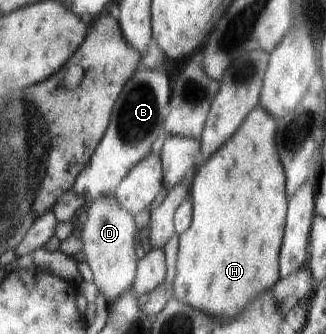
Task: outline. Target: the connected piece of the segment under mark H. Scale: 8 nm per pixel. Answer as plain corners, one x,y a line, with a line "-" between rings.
263,105
256,107
256,111
252,112
249,119
245,121
244,128
241,133
237,133
237,137
233,137
233,141
229,141
229,145
225,145
225,149
221,149
221,153
217,153
217,157
211,157
211,161
199,171
197,179
194,181
194,186
191,191
191,198
195,201
195,223
180,236
180,245
177,259
177,273
175,278
175,293
177,299
183,299
207,313
219,315
219,317
235,317
243,313
245,307
251,309
251,305
255,305
253,301
265,293
267,289
276,287
282,278
281,273
281,250
284,248
286,228
288,225
288,209
290,204
287,171
285,165
281,161
279,149
277,149
277,118
269,113

